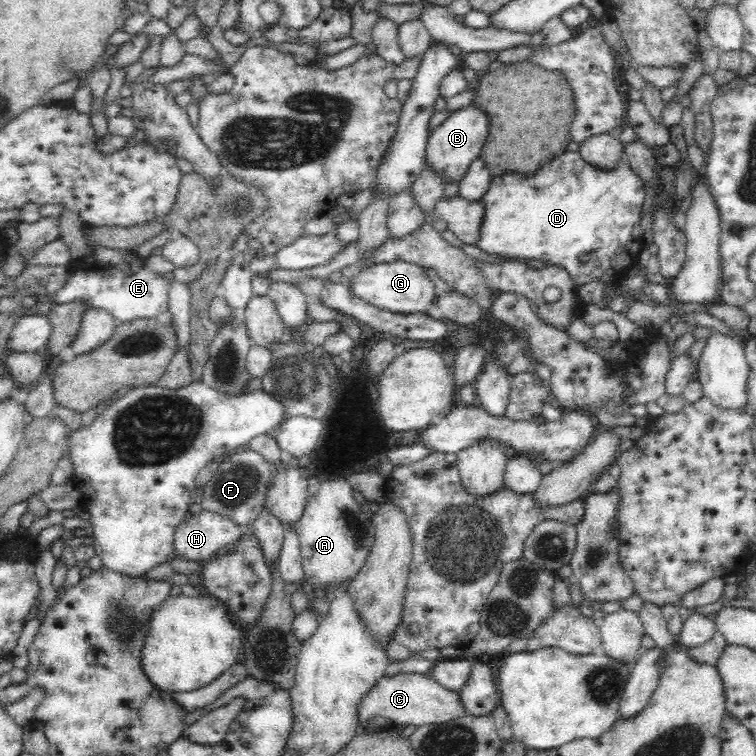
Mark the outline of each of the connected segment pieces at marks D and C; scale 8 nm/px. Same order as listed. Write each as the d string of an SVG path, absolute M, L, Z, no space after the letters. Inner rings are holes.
M566 151L548 164L548 170L542 166L537 172L527 175L506 171L491 175L480 200L484 210L477 228L476 248L506 260L544 260L548 265L561 266L576 285L600 277L606 279L607 285L622 277L630 266L638 264L638 254L644 244L639 210L644 202L645 184L632 172L627 161L623 159L614 170L608 172L584 162L578 151ZM582 256L588 259L582 261Z
M398 673L381 676L364 693L357 704L356 720L363 726L379 716L397 722L398 724L416 724L418 727L430 723L447 723L466 712L459 703L456 691L450 691L440 686L429 673Z

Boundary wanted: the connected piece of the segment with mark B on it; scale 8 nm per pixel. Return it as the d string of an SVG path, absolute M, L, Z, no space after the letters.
M476 101L451 112L448 117L429 135L425 158L436 171L442 173L444 184L450 180L460 180L469 170L470 162L481 154L488 137L490 117Z

